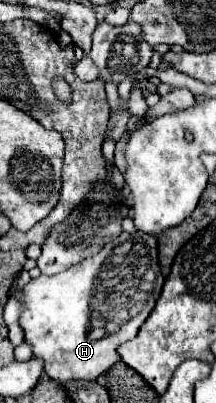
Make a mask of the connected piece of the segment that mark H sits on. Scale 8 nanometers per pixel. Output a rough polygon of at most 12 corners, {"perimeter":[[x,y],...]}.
{"perimeter":[[123,235],[21,291],[53,381],[95,381],[165,279],[157,239]]}

